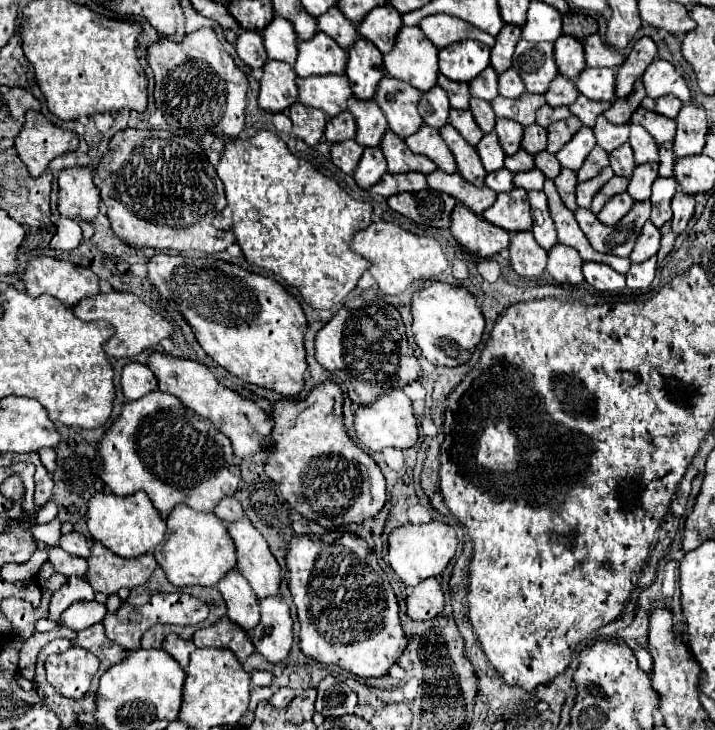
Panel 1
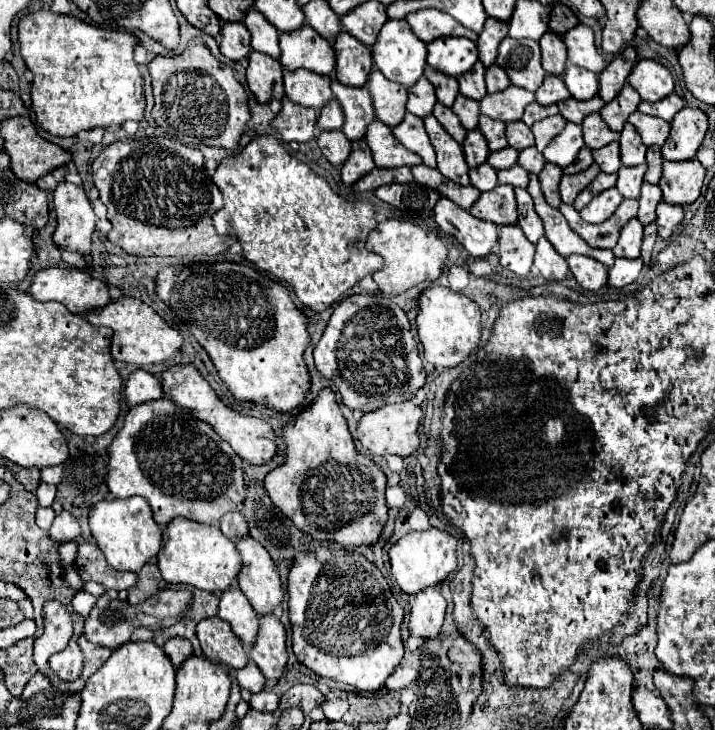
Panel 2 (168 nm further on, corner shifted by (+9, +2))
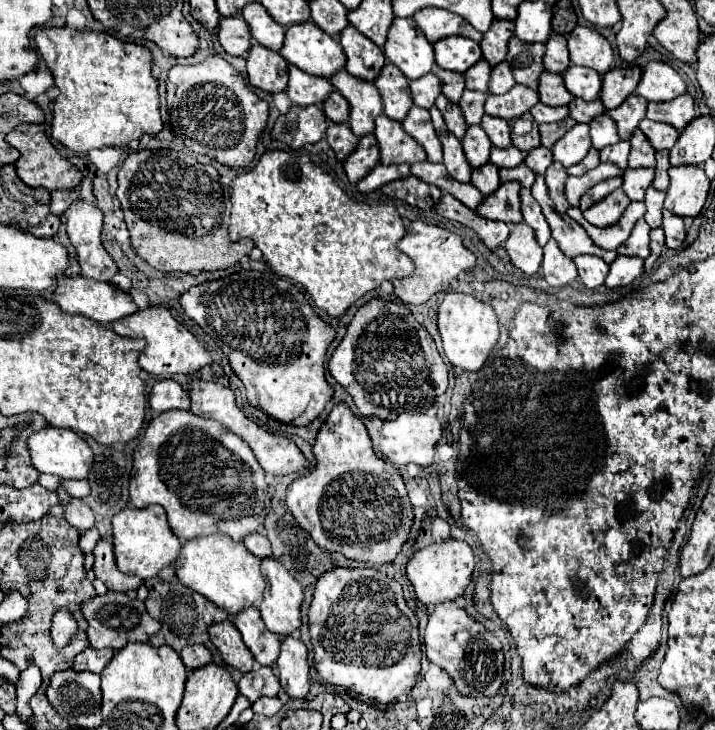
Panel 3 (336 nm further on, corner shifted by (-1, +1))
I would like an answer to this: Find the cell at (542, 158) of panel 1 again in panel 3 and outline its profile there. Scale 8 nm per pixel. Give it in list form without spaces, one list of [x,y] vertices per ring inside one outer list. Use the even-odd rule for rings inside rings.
[[[539,146],[535,150],[531,150],[525,158],[525,164],[535,172],[535,174],[545,174],[545,170],[549,168],[549,164],[553,162],[553,154],[549,148]]]

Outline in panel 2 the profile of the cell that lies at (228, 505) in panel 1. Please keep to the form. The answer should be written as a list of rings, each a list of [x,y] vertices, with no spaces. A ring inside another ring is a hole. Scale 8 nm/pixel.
[[[231,511],[219,519],[219,529],[223,531],[225,537],[229,537],[231,541],[237,541],[239,537],[247,535],[247,521],[239,511]]]

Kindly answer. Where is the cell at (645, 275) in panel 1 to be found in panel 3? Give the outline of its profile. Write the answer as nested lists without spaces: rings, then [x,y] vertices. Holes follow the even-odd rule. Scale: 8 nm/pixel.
[[[617,256],[609,264],[609,274],[605,278],[607,288],[617,288],[617,286],[629,286],[637,276],[643,272],[643,260],[641,258],[631,258],[631,256]]]

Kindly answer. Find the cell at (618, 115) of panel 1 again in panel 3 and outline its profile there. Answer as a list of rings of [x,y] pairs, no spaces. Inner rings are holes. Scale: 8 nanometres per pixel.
[[[631,94],[621,106],[617,106],[615,110],[607,112],[615,120],[615,124],[619,128],[619,138],[621,140],[629,140],[631,138],[633,130],[645,118],[645,108],[647,108],[647,100]]]

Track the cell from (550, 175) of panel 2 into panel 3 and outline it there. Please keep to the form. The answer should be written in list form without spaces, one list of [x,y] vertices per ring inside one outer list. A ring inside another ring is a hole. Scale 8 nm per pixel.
[[[553,162],[547,172],[545,172],[545,182],[549,186],[549,196],[555,202],[555,210],[559,214],[565,214],[569,204],[565,200],[565,180],[567,180],[567,172],[559,162]]]

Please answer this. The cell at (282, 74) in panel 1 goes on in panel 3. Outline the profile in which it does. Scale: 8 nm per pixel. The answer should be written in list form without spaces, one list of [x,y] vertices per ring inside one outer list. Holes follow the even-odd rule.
[[[259,44],[249,50],[247,74],[251,86],[267,90],[271,94],[283,92],[287,88],[287,62],[279,52],[267,50]]]

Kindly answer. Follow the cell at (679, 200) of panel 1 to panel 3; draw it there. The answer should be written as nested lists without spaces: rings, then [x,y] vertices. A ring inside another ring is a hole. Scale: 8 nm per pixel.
[[[663,210],[663,230],[665,230],[665,246],[679,248],[685,240],[685,226],[683,218],[675,218],[669,210]]]

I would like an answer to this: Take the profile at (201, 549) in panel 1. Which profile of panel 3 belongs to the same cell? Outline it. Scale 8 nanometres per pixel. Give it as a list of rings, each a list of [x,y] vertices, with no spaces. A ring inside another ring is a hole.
[[[211,534],[185,542],[181,556],[175,562],[175,572],[185,586],[203,594],[215,606],[229,612],[229,616],[235,616],[245,608],[259,606],[263,600],[267,584],[259,566],[261,560],[255,558],[241,542],[235,542],[225,534]]]

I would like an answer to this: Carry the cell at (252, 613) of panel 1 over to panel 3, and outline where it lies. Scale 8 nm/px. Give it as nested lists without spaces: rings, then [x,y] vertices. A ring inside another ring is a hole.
[[[243,610],[243,614],[235,616],[235,626],[243,636],[243,642],[253,652],[255,660],[261,666],[273,666],[279,652],[281,652],[281,640],[271,634],[261,620],[259,610]]]

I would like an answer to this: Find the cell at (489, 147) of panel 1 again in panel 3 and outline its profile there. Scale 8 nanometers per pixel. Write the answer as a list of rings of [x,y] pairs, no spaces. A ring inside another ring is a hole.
[[[469,126],[463,140],[463,152],[467,162],[473,168],[479,168],[489,162],[489,152],[491,152],[491,140],[487,138],[485,130],[481,126]]]

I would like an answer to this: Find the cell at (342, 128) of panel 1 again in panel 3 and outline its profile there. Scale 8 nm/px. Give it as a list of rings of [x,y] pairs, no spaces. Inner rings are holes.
[[[333,90],[329,94],[329,98],[323,102],[323,112],[325,116],[335,122],[335,124],[341,124],[341,122],[347,122],[347,114],[349,114],[349,106],[347,106],[347,100],[337,92]]]

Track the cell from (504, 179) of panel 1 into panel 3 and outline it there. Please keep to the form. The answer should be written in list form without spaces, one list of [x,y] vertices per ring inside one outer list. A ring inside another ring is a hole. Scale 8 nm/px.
[[[487,162],[485,166],[475,168],[473,170],[473,176],[471,176],[471,184],[475,184],[483,196],[493,194],[499,188],[499,184],[501,184],[497,166],[491,164],[491,162]]]

